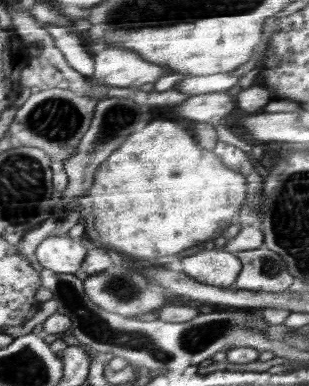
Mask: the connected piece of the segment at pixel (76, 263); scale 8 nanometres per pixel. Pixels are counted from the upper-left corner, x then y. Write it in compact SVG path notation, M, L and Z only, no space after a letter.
M68 235L51 236L43 240L35 250L36 258L44 269L58 272L59 275L76 274L85 260L86 248L74 242Z

